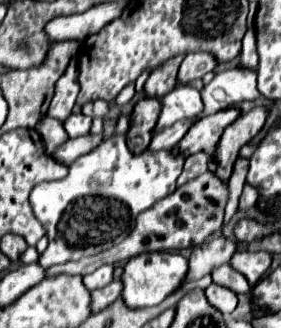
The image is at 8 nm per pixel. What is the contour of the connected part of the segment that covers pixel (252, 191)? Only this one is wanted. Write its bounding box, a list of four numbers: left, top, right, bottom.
[240,186,258,212]

